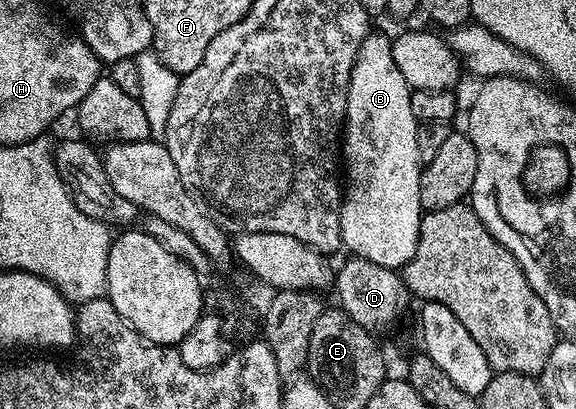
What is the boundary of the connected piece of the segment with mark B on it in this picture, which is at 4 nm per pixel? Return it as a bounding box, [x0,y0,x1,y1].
[341,33,423,269]

